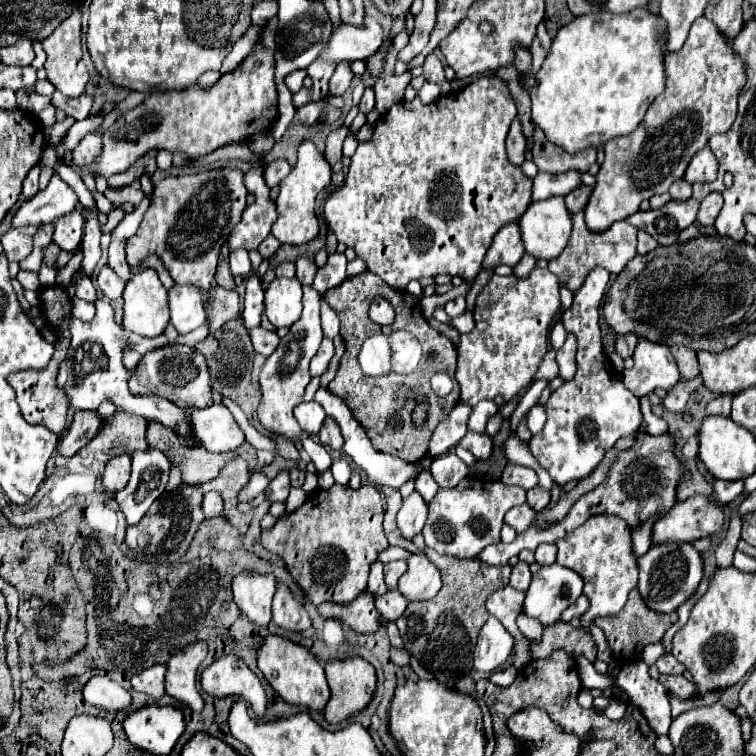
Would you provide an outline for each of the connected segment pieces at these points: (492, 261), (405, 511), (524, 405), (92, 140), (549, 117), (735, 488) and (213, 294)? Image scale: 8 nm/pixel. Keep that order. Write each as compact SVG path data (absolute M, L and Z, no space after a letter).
M514 221L514 223L508 223L506 227L502 227L494 235L494 241L484 259L484 267L496 267L502 263L514 267L522 255L524 255L524 243L522 243L522 235L520 235L520 225Z
M414 491L402 499L402 507L396 513L396 523L398 523L398 529L402 531L402 535L406 539L412 539L416 533L422 531L426 517L428 517L428 505L418 495L418 491Z
M545 379L536 381L528 390L528 392L519 401L519 405L516 407L510 417L510 430L511 437L516 433L518 425L525 415L525 413L538 401L542 391L547 387L548 382Z
M90 133L72 151L72 165L76 165L76 167L90 165L100 153L102 153L102 135Z
M644 7L626 15L600 11L576 17L558 31L550 55L536 73L536 87L530 89L532 121L546 133L548 141L560 145L568 153L578 153L586 147L602 147L618 135L628 135L642 121L650 103L662 93L662 47L662 23L658 23L658 17Z
M716 481L714 483L714 497L722 503L728 505L732 499L736 499L744 491L744 481Z
M214 287L206 295L208 295L206 311L208 311L208 319L210 319L210 333L214 333L226 321L240 315L238 291L226 291L222 287Z

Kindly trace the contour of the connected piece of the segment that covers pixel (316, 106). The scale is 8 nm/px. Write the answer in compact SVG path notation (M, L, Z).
M324 101L302 105L302 107L298 107L298 119L306 121L306 125L314 125L314 123L318 121L318 115L320 115L322 107L326 107L326 103L324 103Z

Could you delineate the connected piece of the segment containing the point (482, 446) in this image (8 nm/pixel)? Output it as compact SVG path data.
M468 431L466 437L460 441L460 445L468 449L476 459L488 459L492 455L492 437L486 431L484 433Z

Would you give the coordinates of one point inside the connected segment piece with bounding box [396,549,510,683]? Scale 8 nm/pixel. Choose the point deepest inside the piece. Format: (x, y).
(441, 632)

